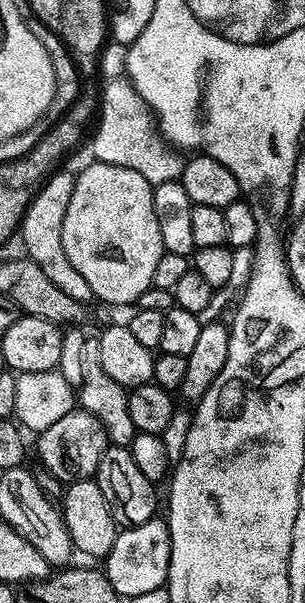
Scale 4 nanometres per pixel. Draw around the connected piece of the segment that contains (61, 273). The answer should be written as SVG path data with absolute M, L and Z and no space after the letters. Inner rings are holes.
M54 172L50 176L27 207L25 218L21 221L19 241L25 244L24 256L28 257L30 261L39 263L43 275L47 275L47 279L51 283L55 283L55 287L59 287L59 291L71 295L71 299L89 303L94 300L91 287L87 287L87 279L83 279L83 275L79 275L79 271L75 271L71 259L67 259L67 251L63 251L63 215L67 215L67 203L71 203L71 191L75 177L72 172L70 174L61 172Z

